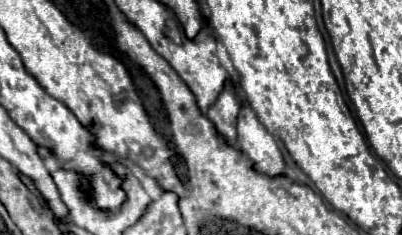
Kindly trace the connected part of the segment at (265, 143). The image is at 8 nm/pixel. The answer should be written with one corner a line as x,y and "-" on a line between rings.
247,104
239,112
239,150
253,162
255,172
267,174
269,178
285,174
285,160
275,138

